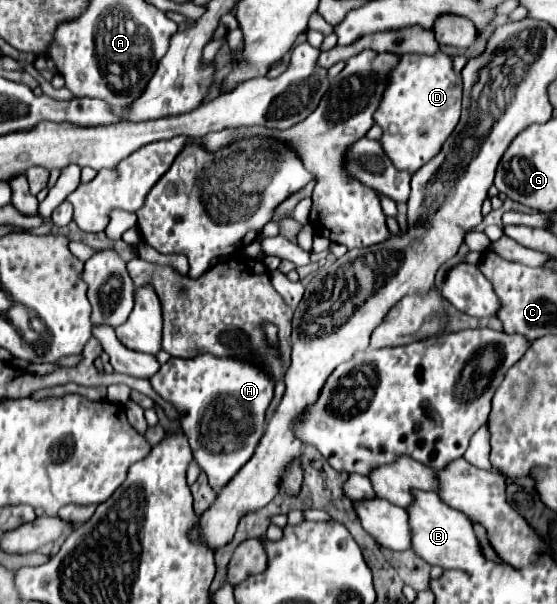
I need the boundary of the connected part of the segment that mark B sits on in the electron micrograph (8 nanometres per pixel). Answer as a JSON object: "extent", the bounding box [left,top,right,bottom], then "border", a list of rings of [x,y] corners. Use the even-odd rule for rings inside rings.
{"extent":[407,491,485,573],"border":[[[413,491],[413,495],[415,501],[407,509],[409,523],[413,527],[413,551],[419,553],[419,557],[423,557],[429,565],[473,573],[473,567],[481,565],[485,559],[473,531],[473,523],[461,511],[443,503],[437,493]]]}

